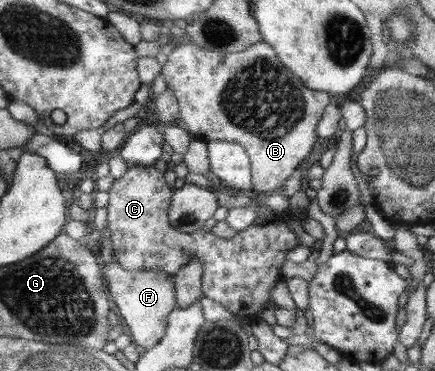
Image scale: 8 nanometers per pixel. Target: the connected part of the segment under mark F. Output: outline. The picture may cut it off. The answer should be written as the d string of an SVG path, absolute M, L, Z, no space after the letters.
M115 255L109 263L102 265L101 272L107 280L111 300L119 309L119 319L132 341L141 351L155 347L165 335L168 316L178 308L174 277L155 270L127 271L117 262Z

